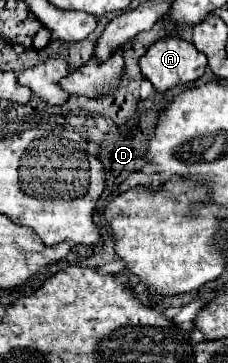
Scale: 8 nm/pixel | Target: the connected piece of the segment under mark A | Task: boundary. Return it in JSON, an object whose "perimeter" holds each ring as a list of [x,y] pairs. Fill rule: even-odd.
{"perimeter":[[[177,36],[159,38],[149,46],[147,54],[141,56],[141,72],[159,92],[201,78],[205,68],[205,54]]]}

